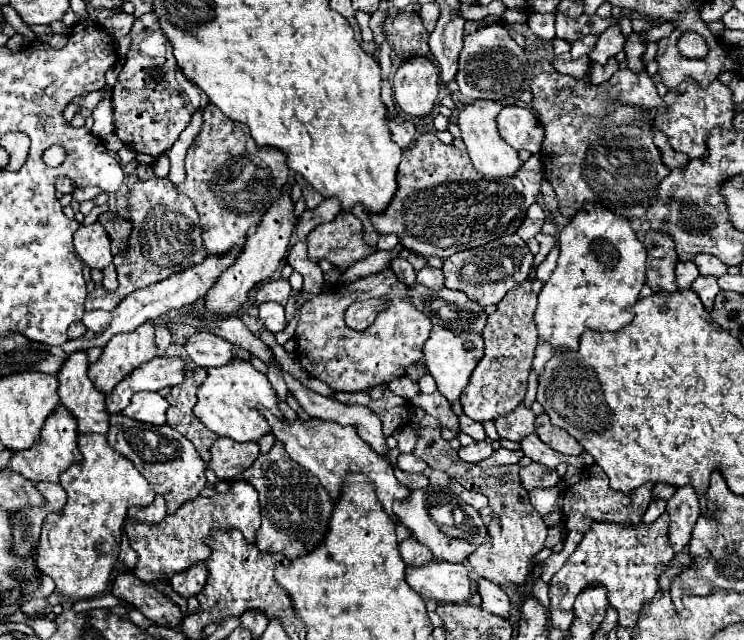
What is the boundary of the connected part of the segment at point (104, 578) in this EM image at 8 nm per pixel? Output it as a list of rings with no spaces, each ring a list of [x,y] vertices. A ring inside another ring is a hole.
[[[80,435],[78,445],[84,461],[60,475],[68,501],[62,511],[46,517],[36,549],[36,567],[56,583],[58,593],[72,601],[92,599],[106,591],[118,559],[126,511],[154,501],[148,481],[126,457],[110,449],[104,435]]]

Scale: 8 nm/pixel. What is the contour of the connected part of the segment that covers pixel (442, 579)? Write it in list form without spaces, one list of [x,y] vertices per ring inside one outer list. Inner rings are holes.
[[[432,561],[426,567],[410,567],[406,569],[406,581],[422,599],[432,599],[436,603],[466,603],[472,597],[472,581],[462,563]]]

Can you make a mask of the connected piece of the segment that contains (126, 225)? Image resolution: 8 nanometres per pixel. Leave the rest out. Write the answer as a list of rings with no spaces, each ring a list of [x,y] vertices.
[[[110,211],[104,213],[104,215],[100,215],[98,221],[108,231],[108,237],[112,241],[112,253],[114,255],[126,253],[128,251],[128,239],[130,239],[130,233],[132,233],[132,223],[126,221],[126,219],[122,219],[116,213],[110,213]]]

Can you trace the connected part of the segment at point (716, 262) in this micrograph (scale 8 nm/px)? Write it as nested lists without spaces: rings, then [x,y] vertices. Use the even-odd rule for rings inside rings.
[[[706,253],[696,255],[694,263],[698,265],[700,275],[712,275],[712,277],[720,277],[720,275],[724,275],[724,273],[728,271],[728,265],[724,265],[724,263],[722,263],[718,257],[712,257],[712,255],[706,255]]]

